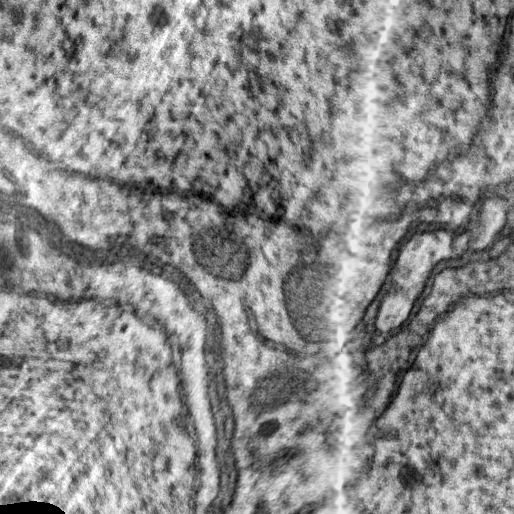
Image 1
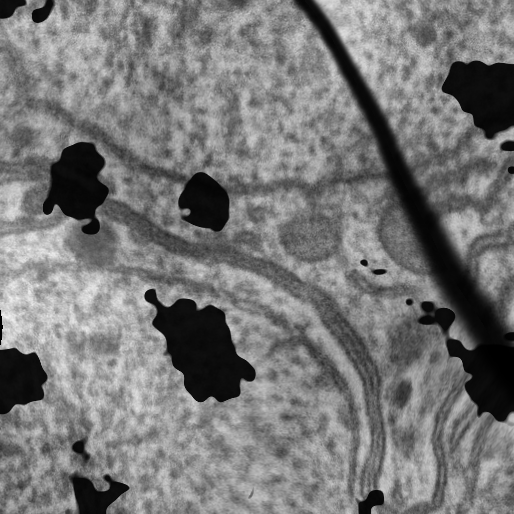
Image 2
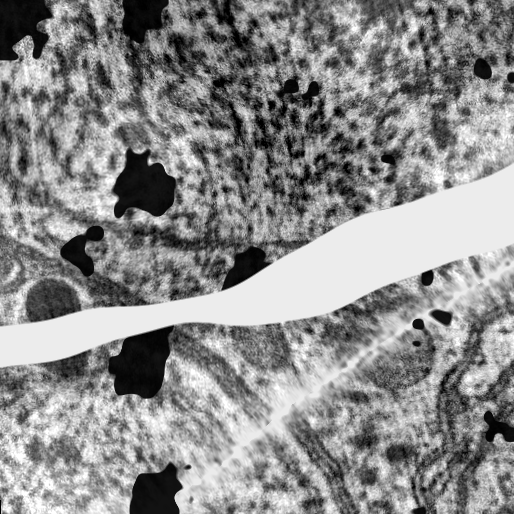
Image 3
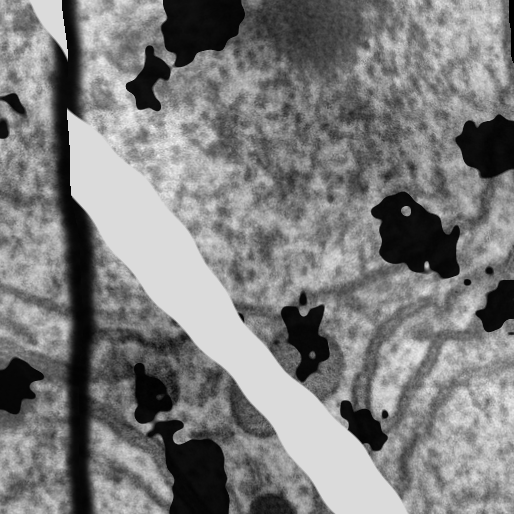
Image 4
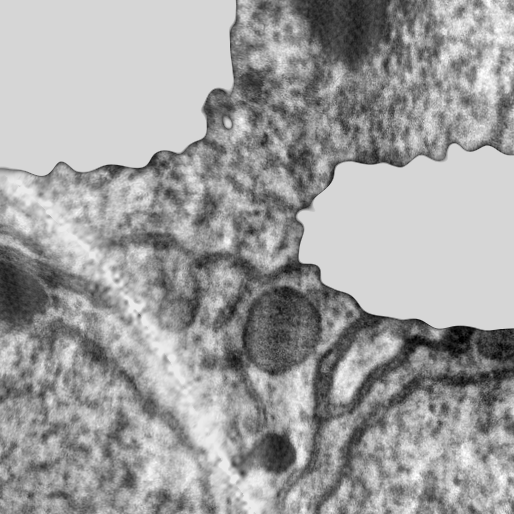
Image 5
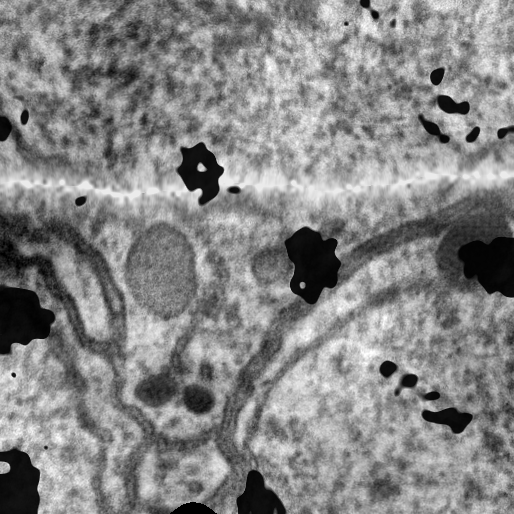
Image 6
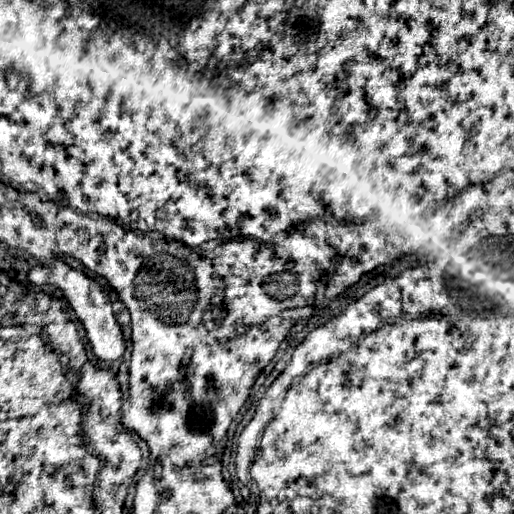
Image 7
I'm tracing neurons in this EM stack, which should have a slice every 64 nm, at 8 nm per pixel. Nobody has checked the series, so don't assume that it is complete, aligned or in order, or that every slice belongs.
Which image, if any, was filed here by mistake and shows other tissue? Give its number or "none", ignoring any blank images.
none

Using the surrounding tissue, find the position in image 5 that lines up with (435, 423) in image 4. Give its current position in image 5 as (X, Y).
(389, 418)

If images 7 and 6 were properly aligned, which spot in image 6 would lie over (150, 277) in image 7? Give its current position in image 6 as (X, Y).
(145, 257)

